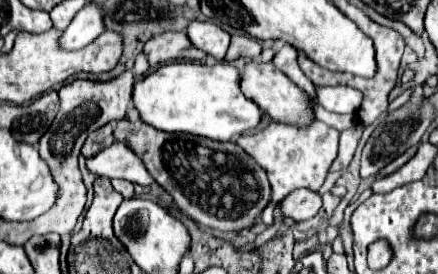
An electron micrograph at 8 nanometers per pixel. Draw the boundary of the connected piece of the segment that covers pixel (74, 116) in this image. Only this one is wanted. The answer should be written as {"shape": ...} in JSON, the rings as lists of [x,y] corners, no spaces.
{"shape":[[[123,72],[119,78],[109,82],[91,82],[91,80],[73,80],[57,90],[61,106],[59,112],[49,126],[49,130],[39,140],[39,154],[49,164],[49,170],[53,174],[53,180],[57,182],[57,202],[49,208],[49,214],[45,214],[45,234],[47,232],[59,232],[63,226],[67,226],[67,234],[73,232],[77,218],[81,216],[87,200],[87,190],[83,186],[81,170],[77,166],[81,146],[89,132],[105,126],[111,120],[125,118],[125,110],[131,102],[131,90],[133,90],[133,74]]]}

